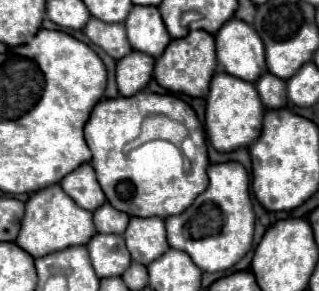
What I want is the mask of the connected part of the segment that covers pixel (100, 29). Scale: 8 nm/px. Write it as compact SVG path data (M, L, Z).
M91 18L83 32L95 46L103 48L113 60L119 60L127 56L127 52L131 52L131 44L127 40L123 24L107 24L97 18Z

